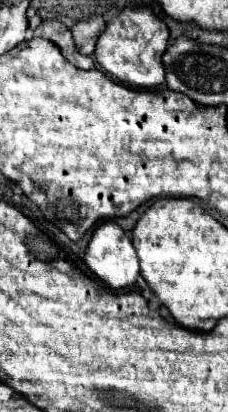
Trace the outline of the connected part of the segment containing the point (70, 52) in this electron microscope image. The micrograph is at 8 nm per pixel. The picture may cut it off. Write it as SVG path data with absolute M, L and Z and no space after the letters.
M44 21L38 29L42 31L42 37L54 41L54 43L60 47L62 55L64 55L72 65L76 65L76 67L80 67L80 69L94 69L94 67L96 67L96 63L94 63L92 57L84 57L84 55L78 53L78 49L74 47L70 29L68 29L64 23L60 23L60 21Z

